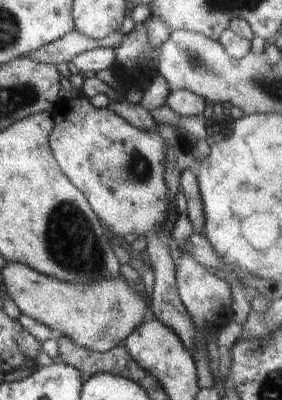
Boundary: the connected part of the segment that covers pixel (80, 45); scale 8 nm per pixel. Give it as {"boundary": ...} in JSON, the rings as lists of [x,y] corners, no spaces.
{"boundary":[[[75,29],[71,34],[55,43],[48,44],[39,51],[29,53],[27,58],[31,58],[38,63],[67,64],[73,62],[76,56],[95,49],[118,49],[124,38],[128,34],[120,31],[113,33],[104,39],[93,39]]]}

